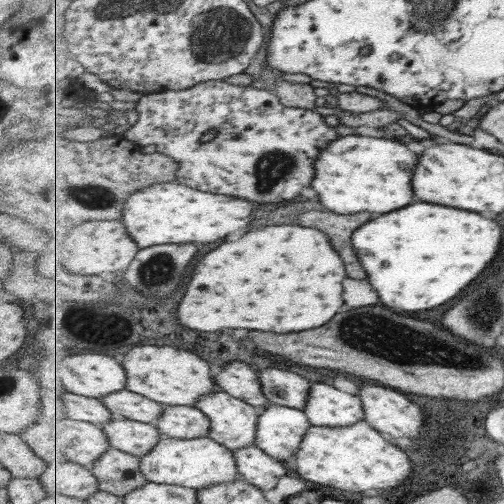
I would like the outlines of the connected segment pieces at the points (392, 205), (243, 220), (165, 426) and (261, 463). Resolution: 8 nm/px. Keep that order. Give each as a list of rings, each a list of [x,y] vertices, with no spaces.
[[[345,135],[329,143],[315,160],[313,188],[325,210],[351,214],[351,212],[377,212],[385,214],[411,204],[415,198],[411,178],[419,156],[403,146],[399,139]]]
[[[175,180],[155,183],[135,191],[125,201],[123,218],[121,219],[125,220],[125,226],[127,226],[129,234],[133,236],[133,240],[137,240],[136,244],[140,250],[155,247],[155,244],[185,244],[185,242],[211,244],[211,242],[223,242],[229,234],[233,234],[237,230],[241,232],[241,228],[247,232],[251,222],[253,222],[251,210],[256,206],[257,203],[251,202],[251,200],[243,200],[225,194],[203,192]]]
[[[167,405],[155,425],[163,436],[192,440],[193,438],[208,437],[211,420],[205,412],[201,412],[193,405]]]
[[[256,445],[241,448],[234,456],[240,476],[265,491],[277,487],[279,480],[287,474],[283,462]]]

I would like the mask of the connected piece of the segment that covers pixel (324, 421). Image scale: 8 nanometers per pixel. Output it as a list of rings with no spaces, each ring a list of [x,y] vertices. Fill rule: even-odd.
[[[315,382],[304,410],[312,425],[344,428],[365,419],[366,409],[360,395],[348,394],[335,386]]]

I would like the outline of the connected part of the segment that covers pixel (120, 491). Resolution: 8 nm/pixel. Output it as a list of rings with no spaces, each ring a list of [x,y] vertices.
[[[111,447],[90,468],[99,480],[101,491],[124,498],[129,492],[149,483],[140,463],[139,457]]]

